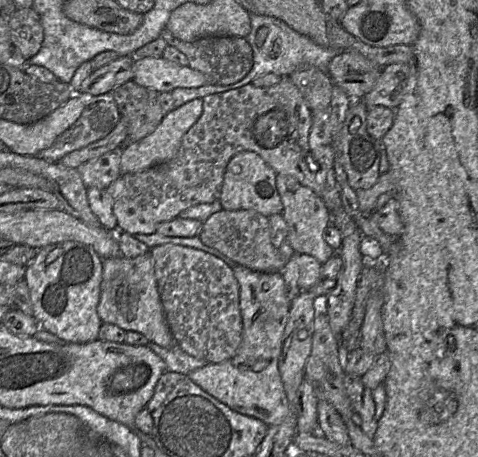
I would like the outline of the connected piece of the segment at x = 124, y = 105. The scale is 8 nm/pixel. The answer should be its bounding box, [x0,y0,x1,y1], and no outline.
[111,81,164,150]

